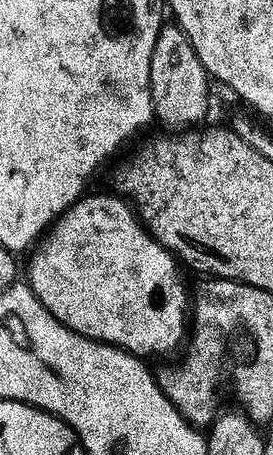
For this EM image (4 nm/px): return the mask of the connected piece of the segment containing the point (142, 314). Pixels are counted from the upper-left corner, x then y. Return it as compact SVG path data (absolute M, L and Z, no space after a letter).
M114 193L109 194L87 194L50 228L48 234L41 240L40 246L29 256L31 259L28 286L36 293L38 300L48 309L48 313L52 313L52 317L59 319L65 327L72 329L77 335L83 335L97 343L107 343L113 347L120 347L130 355L137 355L143 361L150 361L153 355L170 355L185 339L187 342L188 328L192 323L192 299L190 303L190 291L186 288L185 281L182 280L181 269L183 270L183 268L176 256L146 230L146 225L142 222L137 210L125 198Z

